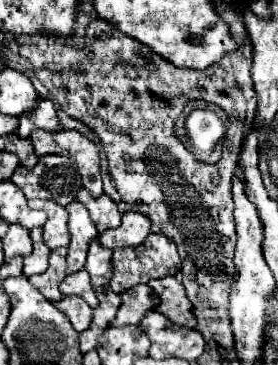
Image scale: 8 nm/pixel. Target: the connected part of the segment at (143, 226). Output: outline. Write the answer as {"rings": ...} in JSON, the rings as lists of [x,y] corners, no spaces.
{"rings":[[[127,211],[123,213],[121,225],[117,229],[107,229],[105,233],[101,233],[99,241],[109,249],[133,247],[133,245],[141,245],[141,241],[145,241],[149,233],[151,233],[149,217],[137,211]]]}

